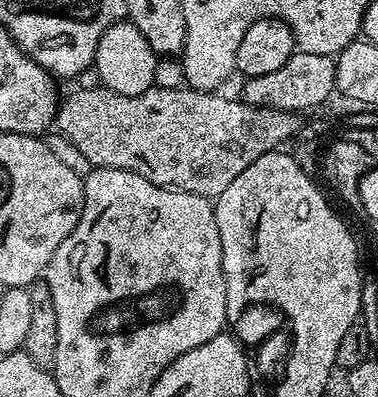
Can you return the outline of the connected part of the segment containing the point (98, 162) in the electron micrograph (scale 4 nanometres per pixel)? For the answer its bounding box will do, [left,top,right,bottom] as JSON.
[55,85,303,197]

